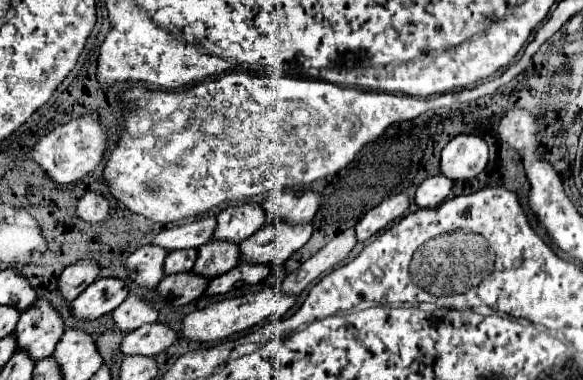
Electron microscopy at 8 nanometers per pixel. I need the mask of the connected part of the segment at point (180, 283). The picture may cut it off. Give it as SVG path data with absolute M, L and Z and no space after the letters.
M193 271L189 273L179 273L179 275L167 275L159 283L159 293L163 297L171 295L175 303L185 305L205 293L209 285L209 277L201 277Z

